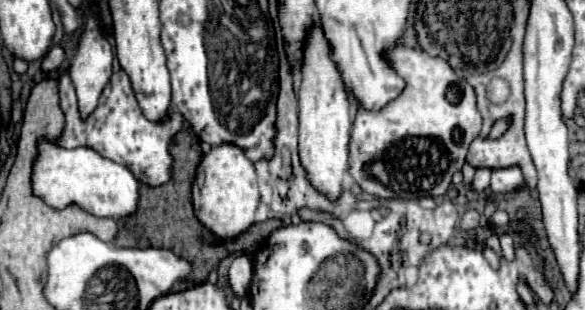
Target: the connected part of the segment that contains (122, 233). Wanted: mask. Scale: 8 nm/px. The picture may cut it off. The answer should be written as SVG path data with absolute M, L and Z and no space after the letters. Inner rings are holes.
M191 127L181 129L171 143L171 155L175 159L173 163L173 177L167 185L161 187L147 187L149 193L147 197L141 195L139 201L139 209L133 217L125 217L119 221L119 235L115 239L115 245L123 245L123 247L165 247L165 249L173 249L177 255L189 259L195 269L193 275L189 277L187 283L175 287L173 291L179 291L181 287L189 287L195 283L203 283L207 281L209 273L215 269L215 265L221 261L221 249L215 249L215 243L209 243L209 237L203 229L203 225L197 221L195 213L193 213L193 201L191 201L191 185L195 179L195 171L199 161L203 159L203 149L199 145L199 137L195 135L195 131ZM165 215L165 217L159 217ZM205 241L205 243L201 243Z

